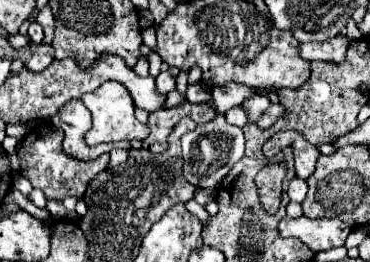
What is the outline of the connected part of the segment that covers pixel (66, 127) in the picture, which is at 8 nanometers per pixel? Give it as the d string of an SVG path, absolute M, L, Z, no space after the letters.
M71 100L69 104L61 106L61 110L57 110L57 116L51 116L47 122L59 126L65 132L65 154L77 160L93 160L95 156L101 156L113 148L131 149L129 141L87 146L83 140L83 129L91 128L92 120L89 110L81 104L81 100Z

